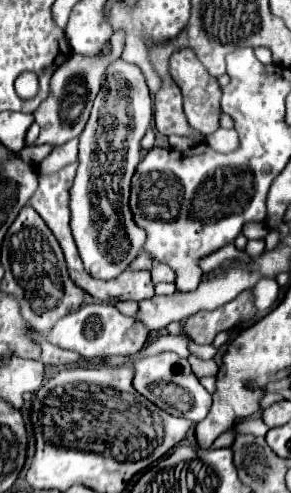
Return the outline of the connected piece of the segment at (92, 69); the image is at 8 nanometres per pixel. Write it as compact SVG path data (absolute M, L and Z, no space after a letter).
M114 32L114 36L110 38L110 52L104 54L96 54L96 56L80 56L80 54L72 54L52 76L50 80L50 96L38 106L38 110L34 112L36 122L40 124L40 136L38 136L38 144L64 144L74 136L80 136L80 132L84 130L88 116L90 116L90 108L92 102L98 94L98 88L102 86L102 76L106 74L106 68L120 58L124 48L124 36L122 32Z

